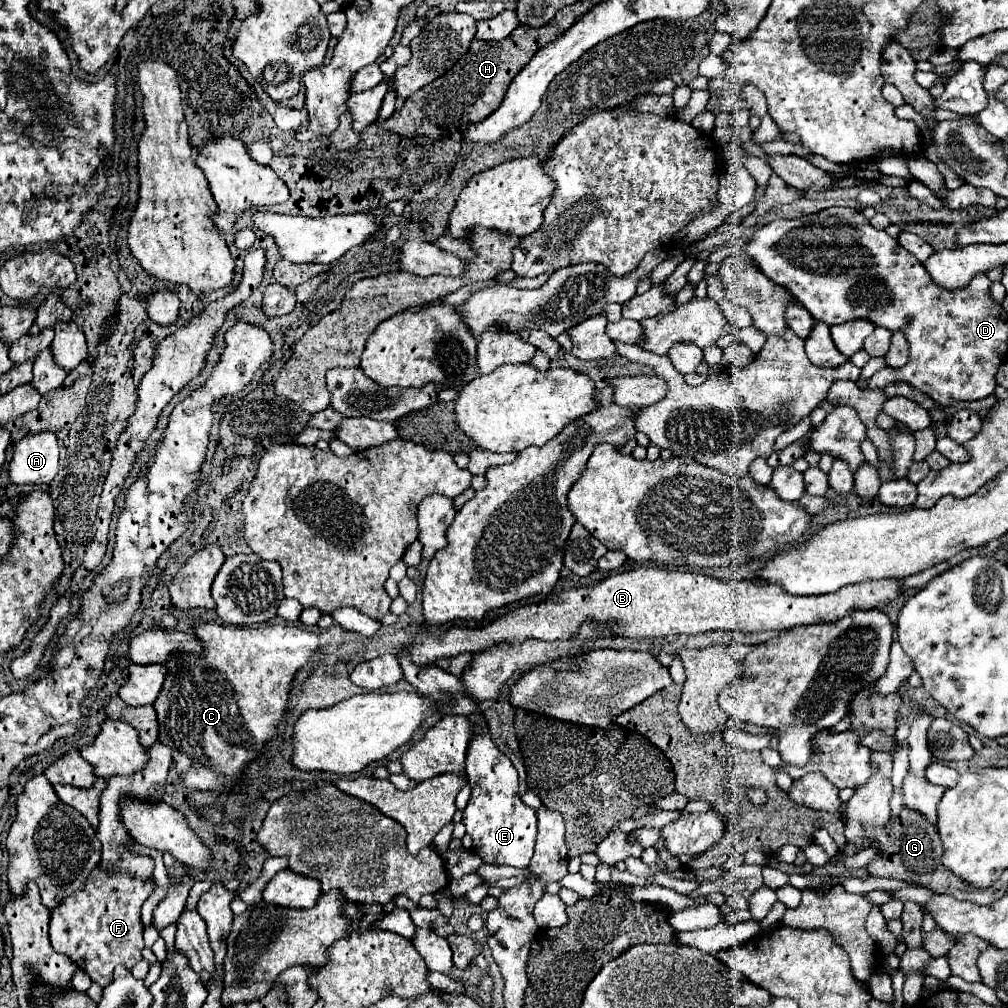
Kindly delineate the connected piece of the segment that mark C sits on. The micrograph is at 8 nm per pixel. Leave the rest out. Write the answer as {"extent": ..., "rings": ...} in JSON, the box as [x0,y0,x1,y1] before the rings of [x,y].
{"extent":[153,620,319,792],"rings":[[[203,620],[193,624],[193,634],[203,646],[201,654],[175,650],[165,664],[167,676],[159,698],[153,704],[159,720],[159,740],[173,750],[175,768],[185,786],[193,790],[223,792],[237,786],[247,760],[259,756],[265,742],[277,734],[275,726],[283,718],[291,680],[295,678],[295,672],[315,654],[319,636],[299,626],[235,628]]]}

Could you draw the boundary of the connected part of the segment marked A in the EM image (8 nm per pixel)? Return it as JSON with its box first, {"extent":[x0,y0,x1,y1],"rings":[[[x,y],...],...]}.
{"extent":[9,432,59,484],"rings":[[[53,432],[27,434],[15,444],[15,454],[9,464],[9,474],[13,484],[49,484],[59,468],[59,446]]]}

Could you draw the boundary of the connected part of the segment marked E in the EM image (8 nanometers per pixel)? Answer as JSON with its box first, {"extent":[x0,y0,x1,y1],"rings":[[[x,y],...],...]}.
{"extent":[463,726,537,868],"rings":[[[483,726],[467,748],[465,772],[471,786],[471,800],[463,812],[463,824],[473,838],[473,850],[485,864],[507,864],[527,868],[537,836],[537,814],[517,796],[517,770],[511,760],[493,744],[489,728]]]}

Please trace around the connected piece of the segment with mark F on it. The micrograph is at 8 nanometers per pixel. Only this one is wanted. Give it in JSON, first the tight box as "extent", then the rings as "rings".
{"extent":[49,866,157,986],"rings":[[[111,866],[97,868],[87,876],[83,890],[73,892],[51,910],[49,920],[49,940],[55,952],[65,954],[75,962],[77,968],[85,970],[93,982],[107,986],[113,980],[113,968],[123,964],[133,968],[141,960],[141,950],[145,947],[141,924],[141,906],[149,894],[157,888],[155,880],[133,878],[127,872],[115,872]]]}

